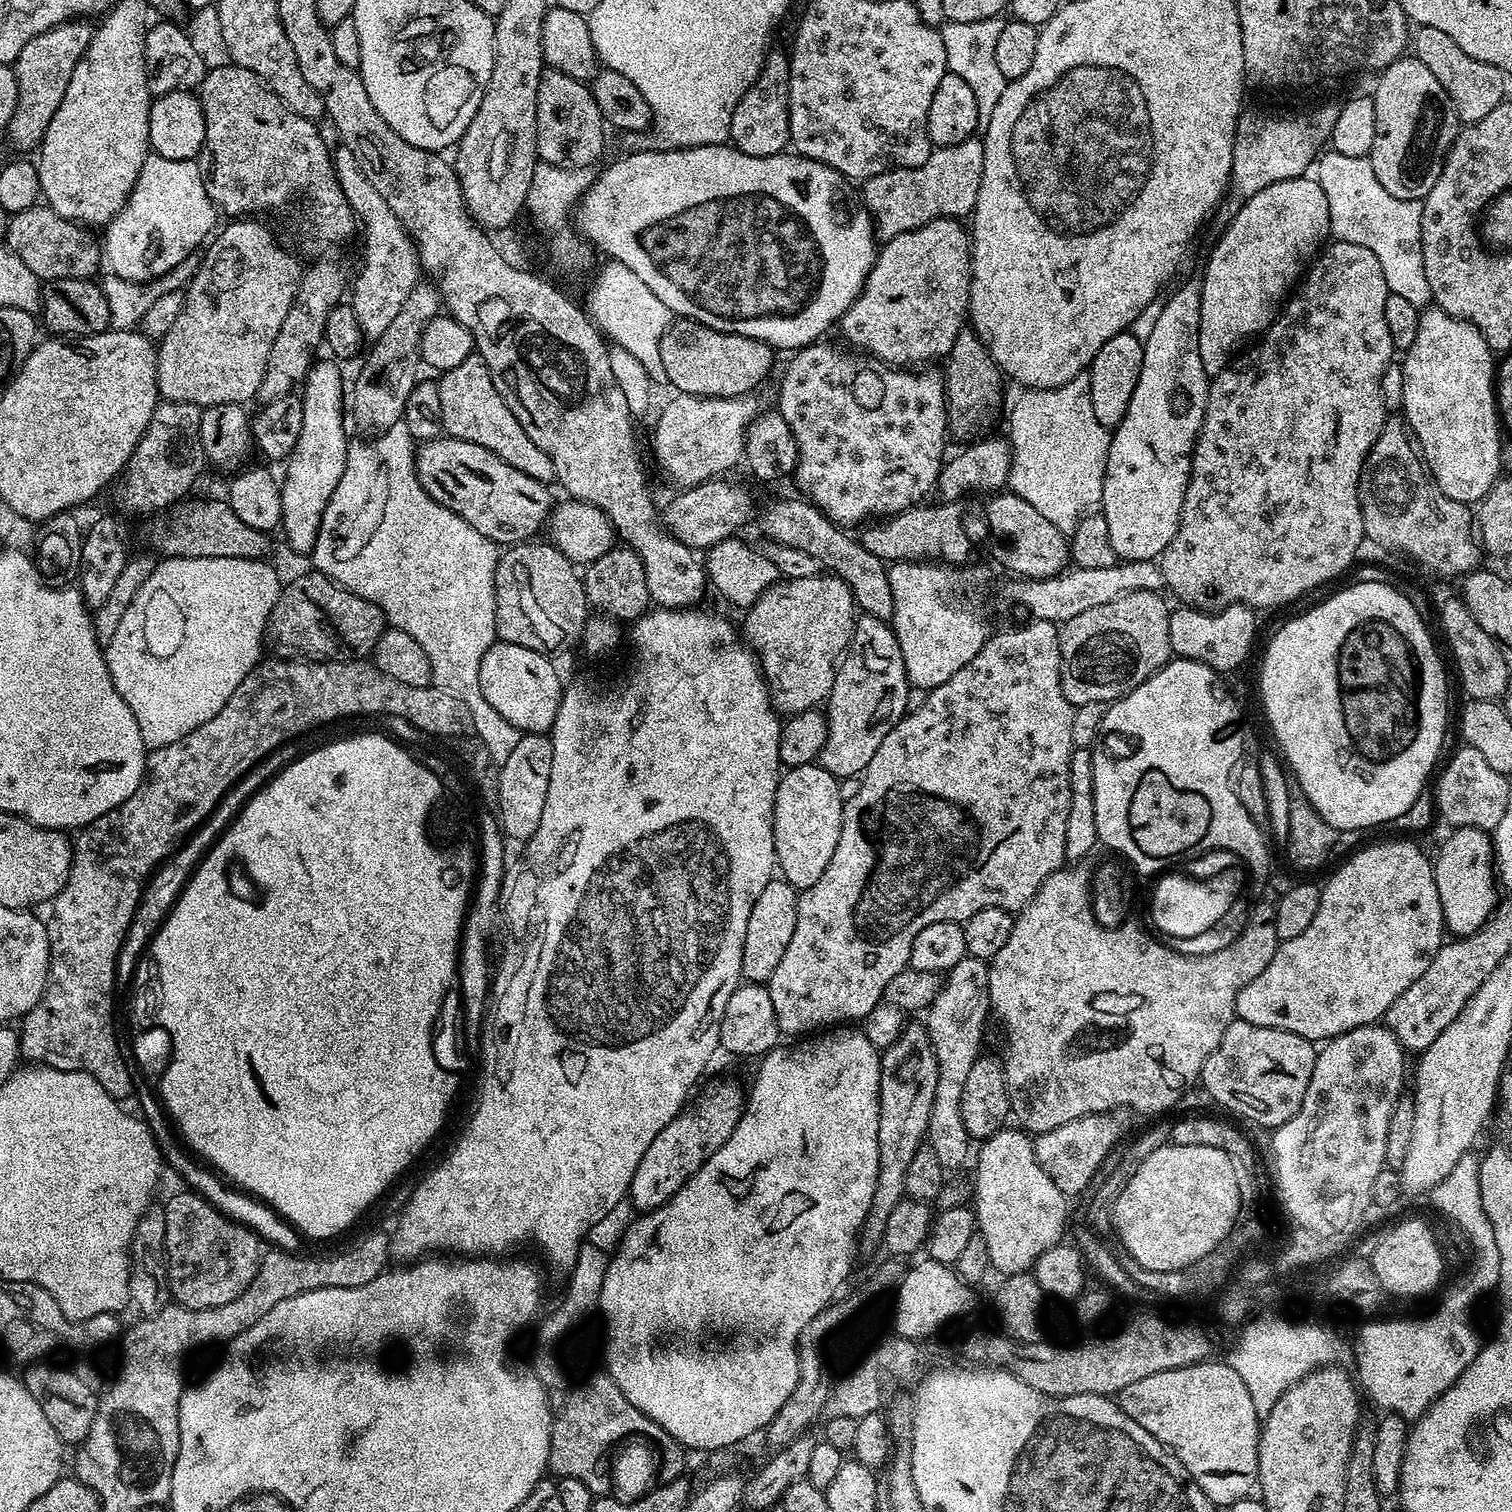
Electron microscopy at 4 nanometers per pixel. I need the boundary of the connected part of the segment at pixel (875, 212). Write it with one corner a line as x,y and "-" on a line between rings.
983,139
963,140
954,146
933,147
930,158
922,166
891,168
863,181
862,203
872,216
874,231
881,241
903,232
926,226
940,216
971,217
978,202
978,186
982,186
984,165

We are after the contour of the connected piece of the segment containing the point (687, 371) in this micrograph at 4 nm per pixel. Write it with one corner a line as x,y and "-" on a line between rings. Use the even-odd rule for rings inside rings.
687,318
673,319
662,334
661,360
667,383
685,396
747,396
768,376
774,349
754,338
719,332

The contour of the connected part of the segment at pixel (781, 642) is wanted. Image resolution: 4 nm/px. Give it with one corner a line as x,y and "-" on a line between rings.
835,574
814,577
781,579
770,585
743,613
742,636
749,648
756,653
760,671
768,683
768,695
777,713
785,717
823,705
827,701
836,677
838,661
847,653
852,633
856,631
858,609
852,596
852,585

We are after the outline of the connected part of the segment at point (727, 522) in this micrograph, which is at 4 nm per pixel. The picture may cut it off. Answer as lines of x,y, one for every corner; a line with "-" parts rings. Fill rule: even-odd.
713,478
702,482
693,488
685,488
668,504
668,509
663,509
662,519
664,527
678,542
682,542
693,550
707,550
713,548
718,542
735,537
736,532
752,516
752,496
740,484
731,484
728,478

